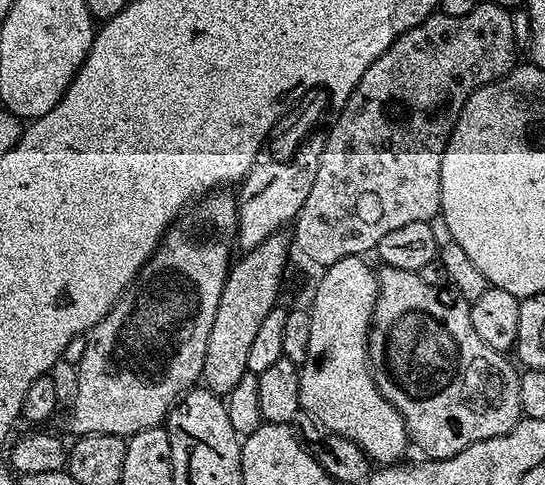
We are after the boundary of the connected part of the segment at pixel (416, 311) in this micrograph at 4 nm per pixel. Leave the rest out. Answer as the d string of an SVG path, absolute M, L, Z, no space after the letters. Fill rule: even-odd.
M388 267L380 270L373 323L369 326L369 368L387 403L405 420L412 444L435 461L459 455L471 443L511 431L523 416L518 370L513 370L514 362L509 362L506 354L496 353L479 339L475 327L471 327L470 304L452 288L423 283L417 273Z

